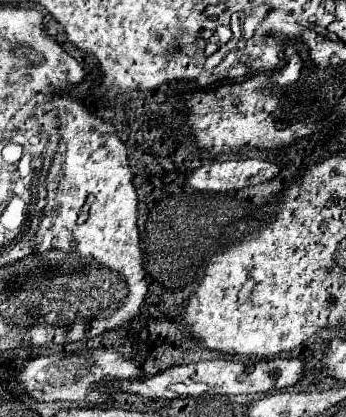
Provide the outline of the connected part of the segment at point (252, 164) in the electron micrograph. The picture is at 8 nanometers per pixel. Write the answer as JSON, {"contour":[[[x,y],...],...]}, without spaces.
{"contour":[[[265,159],[211,161],[193,169],[185,183],[203,193],[221,193],[265,183],[279,173],[279,165]]]}

